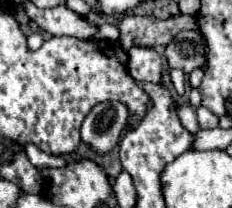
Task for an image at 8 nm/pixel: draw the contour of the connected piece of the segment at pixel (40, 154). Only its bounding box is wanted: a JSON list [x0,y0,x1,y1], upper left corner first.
[26,143,66,169]

